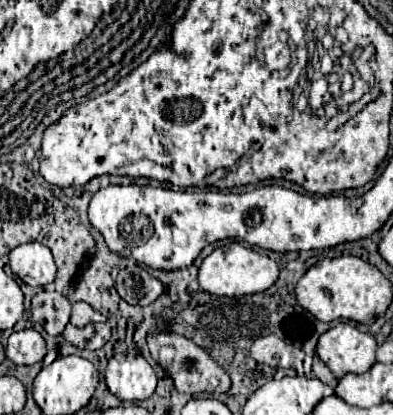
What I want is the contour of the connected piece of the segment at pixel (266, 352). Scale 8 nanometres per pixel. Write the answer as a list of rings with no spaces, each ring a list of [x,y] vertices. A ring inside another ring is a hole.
[[[276,335],[260,337],[258,341],[254,341],[250,348],[250,355],[258,363],[270,367],[292,368],[298,376],[304,375],[304,351],[298,345],[290,345],[278,339]]]

